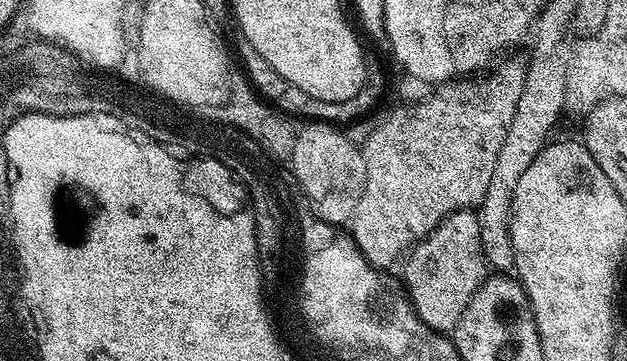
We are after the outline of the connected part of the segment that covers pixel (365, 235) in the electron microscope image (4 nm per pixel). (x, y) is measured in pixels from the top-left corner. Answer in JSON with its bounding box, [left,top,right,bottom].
[352,58,525,269]

